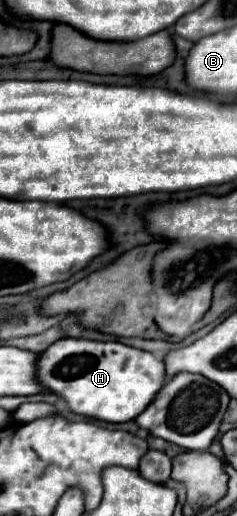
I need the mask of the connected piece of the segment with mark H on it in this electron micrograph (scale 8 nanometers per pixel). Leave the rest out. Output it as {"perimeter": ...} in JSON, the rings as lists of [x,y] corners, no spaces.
{"perimeter":[[[60,339],[40,355],[38,379],[48,391],[62,395],[74,413],[106,423],[124,423],[122,419],[136,419],[154,399],[166,383],[166,367],[154,353],[118,341]]]}

